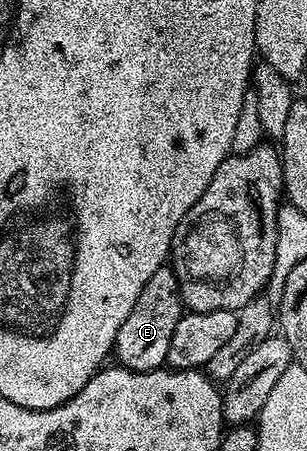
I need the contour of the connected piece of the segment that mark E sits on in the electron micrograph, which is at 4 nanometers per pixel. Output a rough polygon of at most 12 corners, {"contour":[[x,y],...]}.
{"contour":[[175,272],[149,277],[117,331],[130,371],[166,364],[184,313]]}

